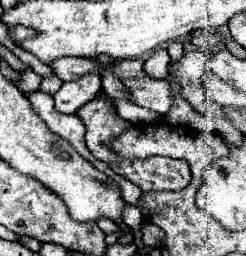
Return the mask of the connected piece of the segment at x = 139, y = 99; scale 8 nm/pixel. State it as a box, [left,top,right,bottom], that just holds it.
[121,79,173,115]

